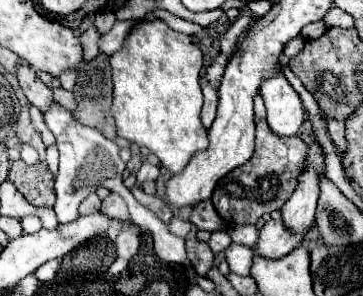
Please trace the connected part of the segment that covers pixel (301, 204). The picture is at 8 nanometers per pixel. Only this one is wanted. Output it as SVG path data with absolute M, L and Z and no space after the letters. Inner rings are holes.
M311 142L307 164L299 178L299 186L281 208L281 220L289 232L305 234L313 226L313 220L315 220L313 214L315 214L315 206L317 206L317 196L319 196L317 176L323 170L325 170L323 152L317 142Z

